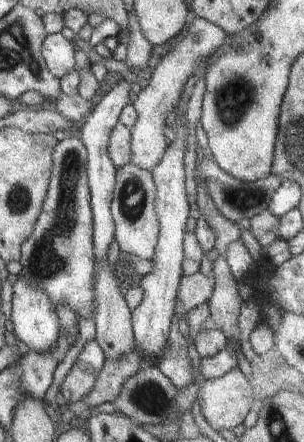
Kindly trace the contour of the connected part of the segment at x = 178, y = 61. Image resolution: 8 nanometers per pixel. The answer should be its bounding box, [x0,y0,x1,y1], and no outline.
[130,17,227,171]

